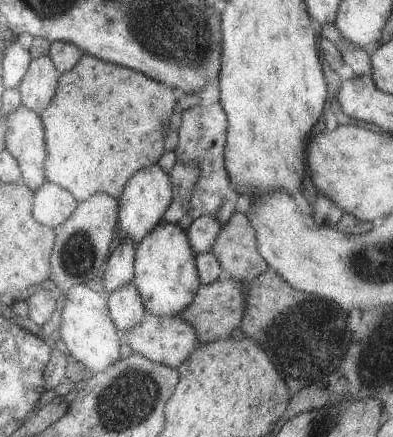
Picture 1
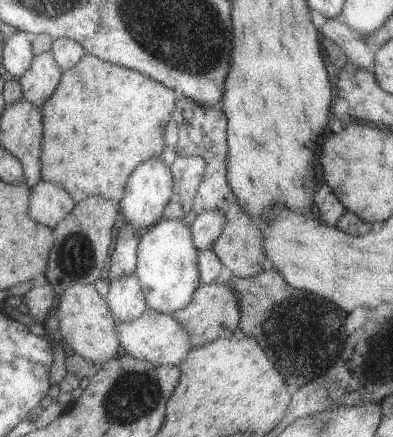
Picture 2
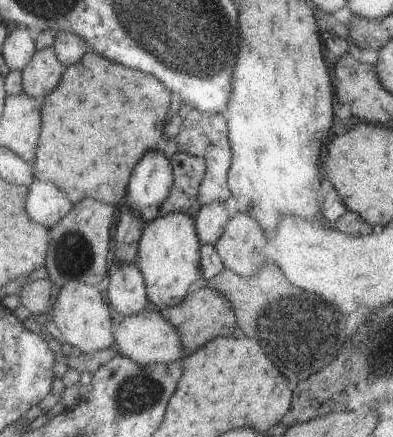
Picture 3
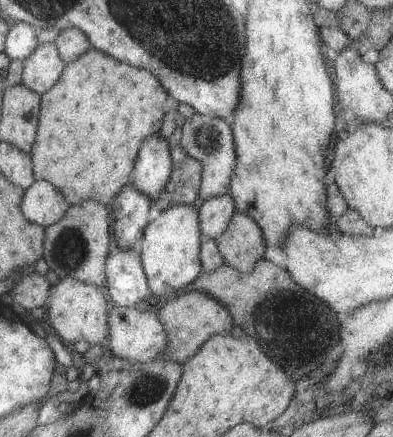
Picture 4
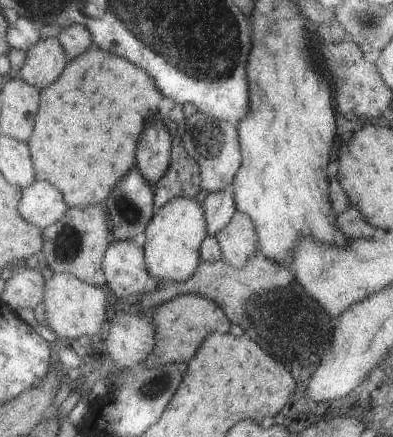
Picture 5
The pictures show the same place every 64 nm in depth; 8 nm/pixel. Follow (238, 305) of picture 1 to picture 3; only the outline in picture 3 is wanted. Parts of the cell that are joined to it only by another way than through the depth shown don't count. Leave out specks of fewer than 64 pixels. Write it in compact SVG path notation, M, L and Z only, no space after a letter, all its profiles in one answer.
M207 286L193 288L179 304L163 308L161 314L179 332L183 356L191 356L195 350L199 350L203 344L207 344L209 340L213 340L217 336L231 334L231 330L237 326L233 308L231 308L229 300L225 298L225 294L221 294L221 292L213 290L213 288L207 288Z

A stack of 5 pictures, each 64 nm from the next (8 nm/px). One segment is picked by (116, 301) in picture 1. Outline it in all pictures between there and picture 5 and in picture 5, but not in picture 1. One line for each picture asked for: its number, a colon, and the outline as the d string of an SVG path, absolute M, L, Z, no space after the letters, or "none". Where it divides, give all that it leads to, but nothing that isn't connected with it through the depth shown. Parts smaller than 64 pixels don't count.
2: M135 274L119 278L109 284L107 308L111 316L117 320L117 324L129 324L147 310L145 296Z
3: M111 260L107 278L107 302L111 310L117 310L121 316L139 314L147 302L145 280L137 268L137 264L115 264Z
4: M113 246L111 254L105 258L105 286L113 306L127 310L137 308L137 302L149 296L147 276L139 254Z
5: M109 240L101 268L105 274L105 290L111 300L125 300L149 290L149 272L145 266L143 248L133 240Z

